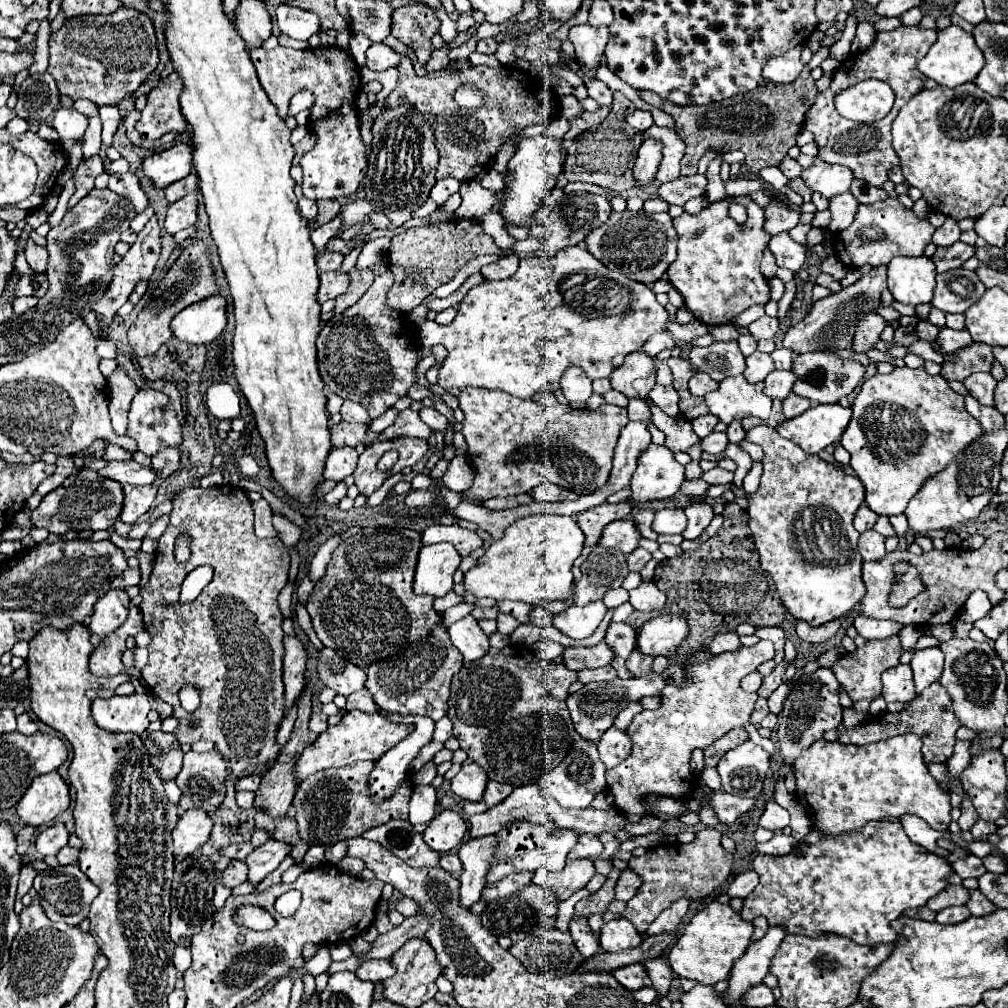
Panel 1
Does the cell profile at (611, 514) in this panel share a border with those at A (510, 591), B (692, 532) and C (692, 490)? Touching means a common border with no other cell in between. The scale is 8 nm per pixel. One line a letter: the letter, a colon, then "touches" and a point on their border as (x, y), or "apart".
A: touches (581, 530)
B: apart
C: apart

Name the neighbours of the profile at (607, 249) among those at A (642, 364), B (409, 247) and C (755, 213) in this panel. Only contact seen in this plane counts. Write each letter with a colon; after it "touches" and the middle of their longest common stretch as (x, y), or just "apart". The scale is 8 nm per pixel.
A: apart
B: apart
C: touches (676, 244)

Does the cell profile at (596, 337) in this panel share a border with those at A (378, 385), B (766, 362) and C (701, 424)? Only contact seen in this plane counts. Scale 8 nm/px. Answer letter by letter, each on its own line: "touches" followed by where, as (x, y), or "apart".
A: touches (416, 337)
B: apart
C: apart

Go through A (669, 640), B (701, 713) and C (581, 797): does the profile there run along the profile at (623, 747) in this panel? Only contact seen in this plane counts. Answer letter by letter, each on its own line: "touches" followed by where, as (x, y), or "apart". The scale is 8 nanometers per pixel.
A: apart
B: touches (629, 753)
C: touches (600, 758)

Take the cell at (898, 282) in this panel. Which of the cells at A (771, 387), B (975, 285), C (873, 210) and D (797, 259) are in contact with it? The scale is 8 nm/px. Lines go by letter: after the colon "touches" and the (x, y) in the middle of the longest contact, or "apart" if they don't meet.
A: apart
B: touches (933, 289)
C: touches (905, 256)
D: apart

